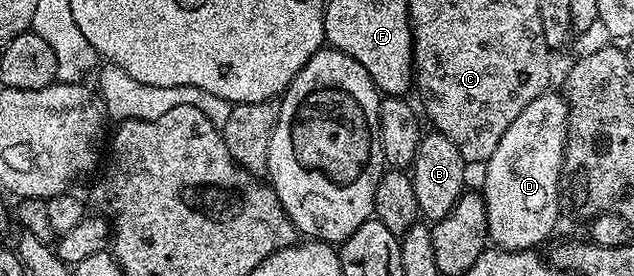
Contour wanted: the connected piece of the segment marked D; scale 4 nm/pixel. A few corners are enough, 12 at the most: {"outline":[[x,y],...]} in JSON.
{"outline":[[539,94],[484,162],[489,241],[536,250],[563,197],[569,103]]}

